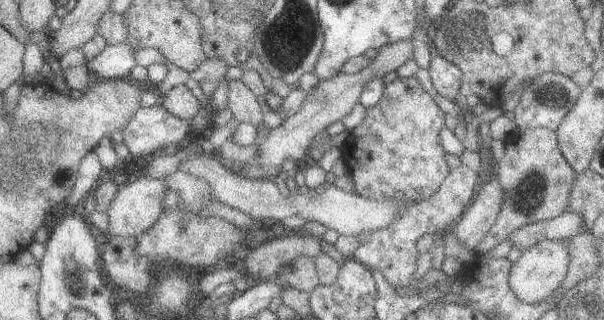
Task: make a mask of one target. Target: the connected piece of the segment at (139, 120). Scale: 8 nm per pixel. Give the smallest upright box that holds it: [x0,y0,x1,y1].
[122,102,192,161]

